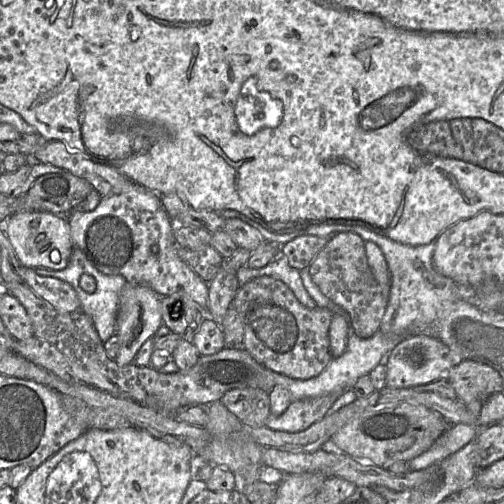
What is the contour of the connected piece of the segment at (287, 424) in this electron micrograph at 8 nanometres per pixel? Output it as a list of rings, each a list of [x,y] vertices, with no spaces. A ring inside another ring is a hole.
[[[338,391],[320,397],[293,401],[283,414],[279,416],[270,414],[265,427],[289,433],[304,431],[327,415],[331,406],[343,393]]]

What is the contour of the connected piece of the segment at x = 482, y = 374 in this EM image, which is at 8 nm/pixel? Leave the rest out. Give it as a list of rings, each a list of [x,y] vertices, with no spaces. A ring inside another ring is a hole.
[[[471,360],[453,366],[447,380],[468,410],[477,416],[489,396],[503,391],[502,377],[494,368]]]

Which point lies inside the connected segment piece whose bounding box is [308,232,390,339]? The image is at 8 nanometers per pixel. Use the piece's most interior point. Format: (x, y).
(340, 270)

